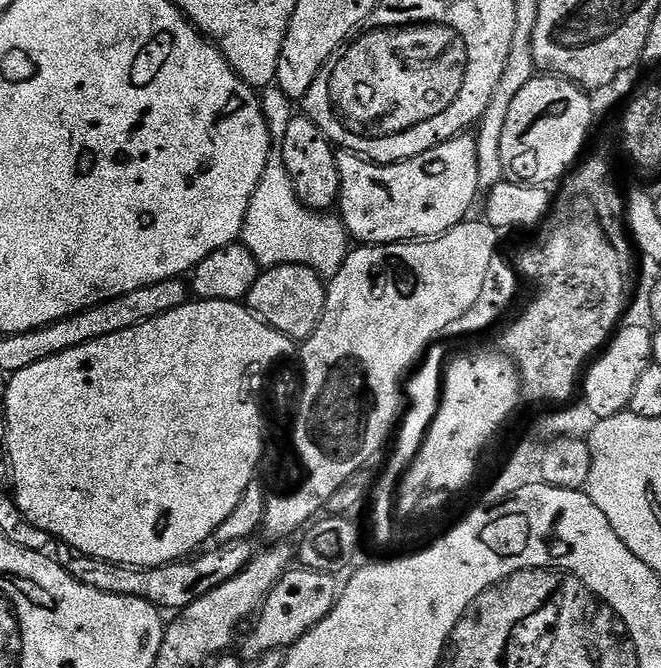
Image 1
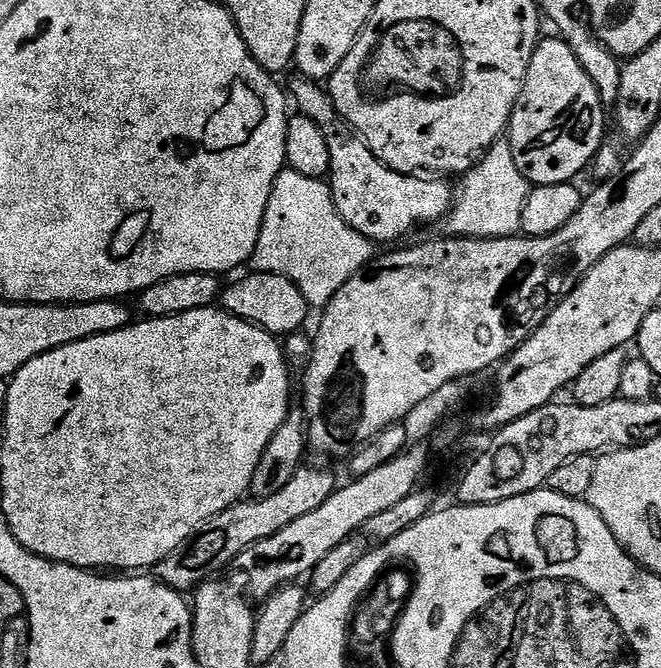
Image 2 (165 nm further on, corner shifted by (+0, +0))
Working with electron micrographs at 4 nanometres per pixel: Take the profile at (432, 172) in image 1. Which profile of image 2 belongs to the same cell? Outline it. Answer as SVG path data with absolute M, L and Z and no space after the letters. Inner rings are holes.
M296 78L290 88L297 113L322 130L326 146L330 146L330 170L327 179L332 185L332 197L338 214L358 234L377 245L388 244L391 240L400 240L407 232L420 228L423 224L443 221L454 203L454 188L444 178L429 178L424 174L405 174L395 172L393 168L380 161L368 149L359 136L353 134L341 116L336 113L334 102L327 87L315 80Z

